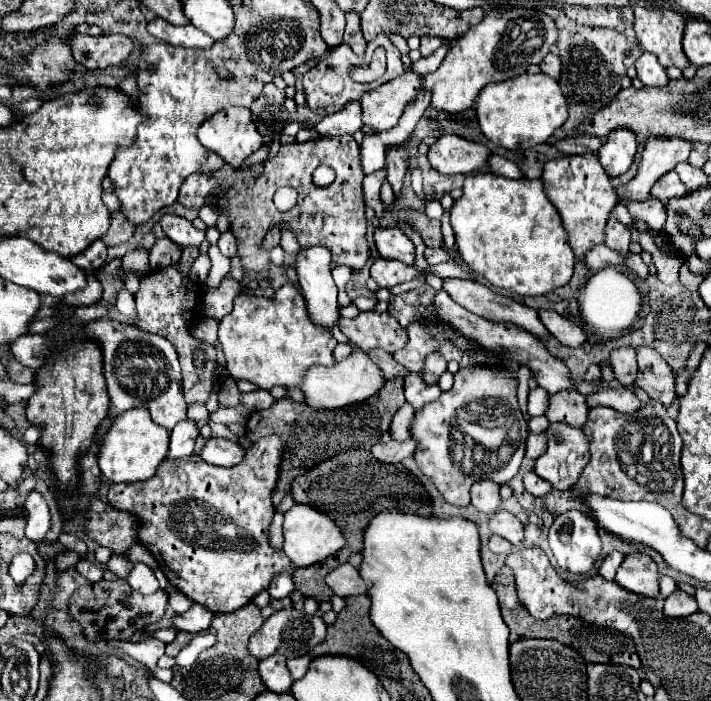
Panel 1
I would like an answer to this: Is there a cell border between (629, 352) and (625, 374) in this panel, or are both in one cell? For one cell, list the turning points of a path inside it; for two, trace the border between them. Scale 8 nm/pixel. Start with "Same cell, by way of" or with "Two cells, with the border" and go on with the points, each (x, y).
Same cell, by way of (627, 363)

